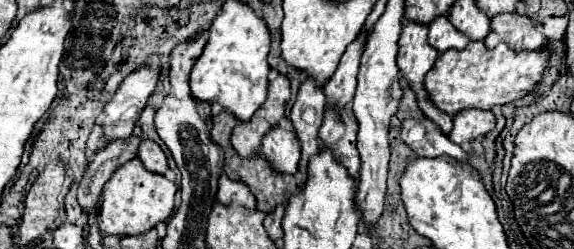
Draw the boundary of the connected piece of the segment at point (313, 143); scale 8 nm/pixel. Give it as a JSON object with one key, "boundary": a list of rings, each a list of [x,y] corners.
{"boundary":[[[306,79],[300,85],[298,97],[290,111],[290,119],[294,123],[294,133],[302,147],[302,159],[298,165],[298,171],[302,173],[302,177],[306,177],[308,159],[320,151],[318,129],[320,129],[322,117],[324,117],[324,101],[326,101],[326,97],[324,97],[322,89],[316,85],[316,81]]]}

